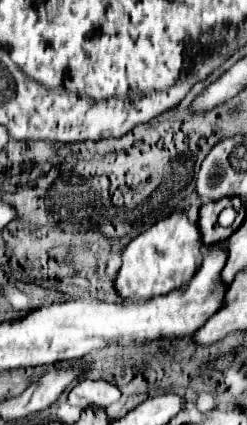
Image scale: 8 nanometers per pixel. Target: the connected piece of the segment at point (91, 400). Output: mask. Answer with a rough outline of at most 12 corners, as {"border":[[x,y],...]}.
{"border":[[82,380],[68,396],[78,408],[108,408],[120,390],[106,380]]}

